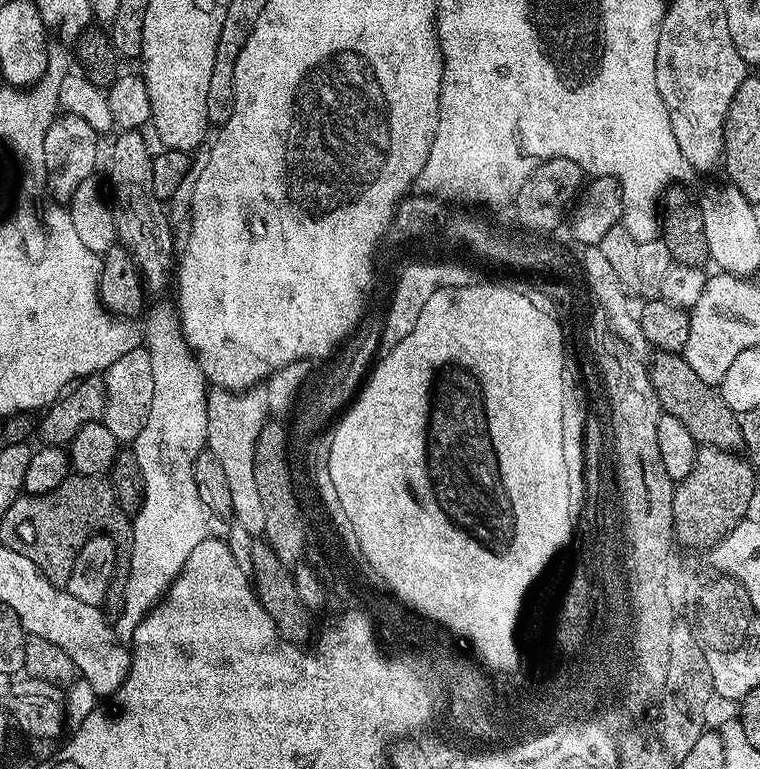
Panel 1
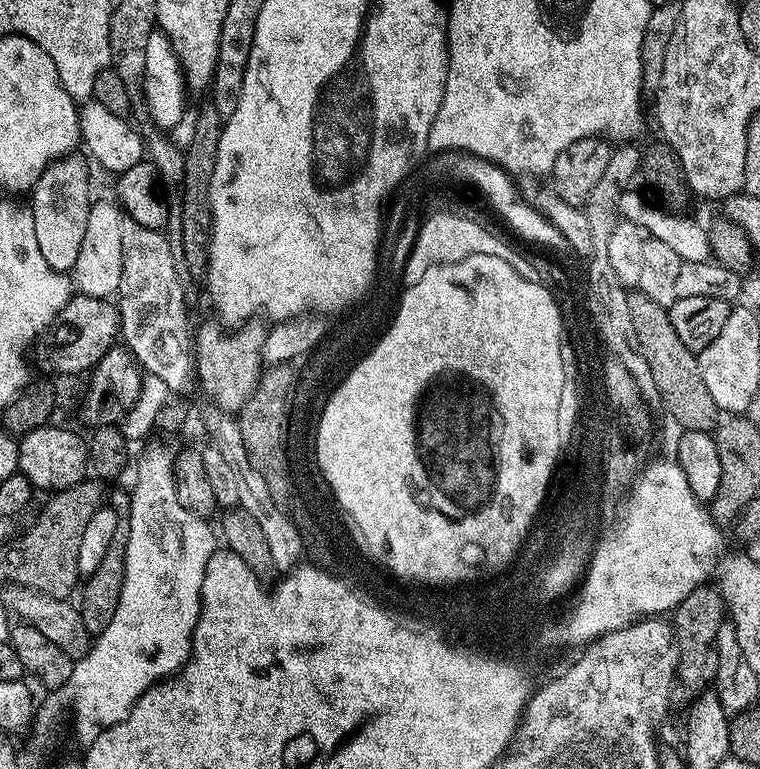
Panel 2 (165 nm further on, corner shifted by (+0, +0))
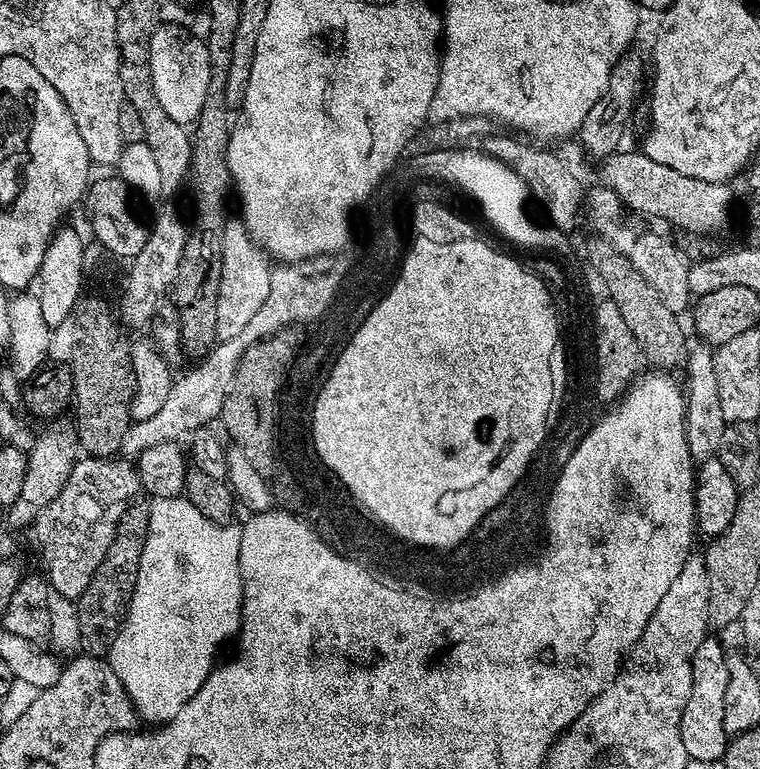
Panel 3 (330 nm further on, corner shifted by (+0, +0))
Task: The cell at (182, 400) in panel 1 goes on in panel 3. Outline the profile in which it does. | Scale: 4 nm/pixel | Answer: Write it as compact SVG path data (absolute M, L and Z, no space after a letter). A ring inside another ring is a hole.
M183 495L162 498L161 500L153 499L150 504L150 530L146 538L146 546L142 550L142 562L138 566L138 578L134 586L134 594L130 598L128 613L124 615L124 624L118 630L114 638L112 648L106 657L108 664L118 674L126 694L132 700L132 705L136 707L137 713L152 722L167 722L194 698L196 691L206 682L206 678L212 673L214 665L217 663L216 655L220 652L220 643L227 636L235 637L239 633L242 623L242 613L244 611L244 583L240 577L240 533L239 527L235 528L235 523L225 522L216 524L210 518L203 516L195 506L187 503Z

